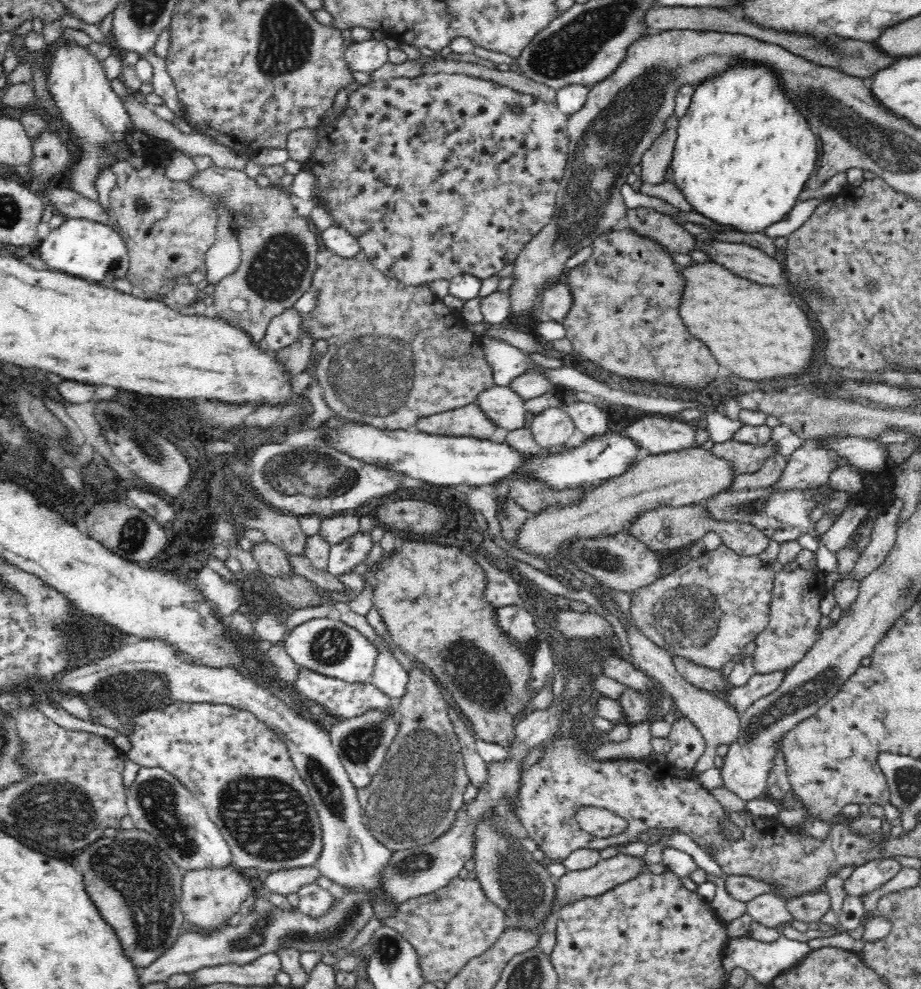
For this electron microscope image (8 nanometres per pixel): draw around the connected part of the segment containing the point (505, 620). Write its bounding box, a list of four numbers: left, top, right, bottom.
[496,605,538,647]

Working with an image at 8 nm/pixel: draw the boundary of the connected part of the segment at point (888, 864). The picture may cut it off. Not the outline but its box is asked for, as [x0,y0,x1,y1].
[842,859,903,896]

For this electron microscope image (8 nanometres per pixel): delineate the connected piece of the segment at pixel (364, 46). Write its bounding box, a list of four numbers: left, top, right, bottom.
[346,38,388,73]

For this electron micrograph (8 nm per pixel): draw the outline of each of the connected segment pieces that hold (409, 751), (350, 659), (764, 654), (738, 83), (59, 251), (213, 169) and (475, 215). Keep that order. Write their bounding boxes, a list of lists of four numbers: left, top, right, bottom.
[[357,664,470,852],[285,618,378,683],[753,561,828,674],[670,61,818,233],[38,218,129,284],[188,164,320,342],[303,72,570,285]]

